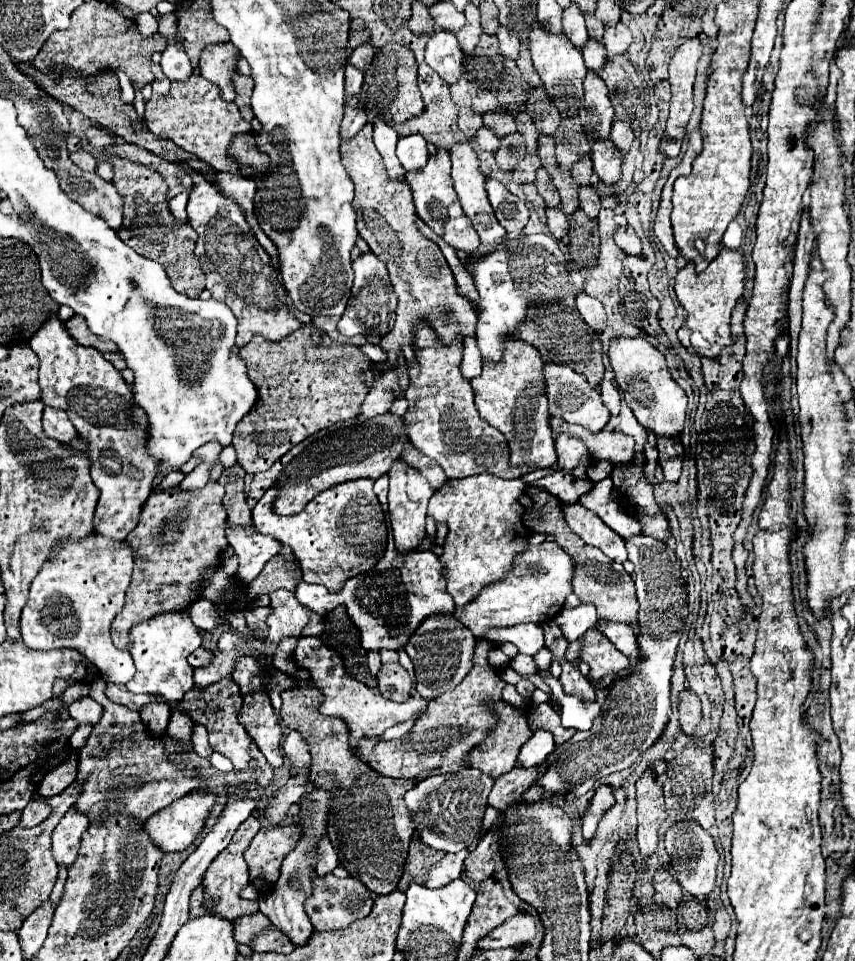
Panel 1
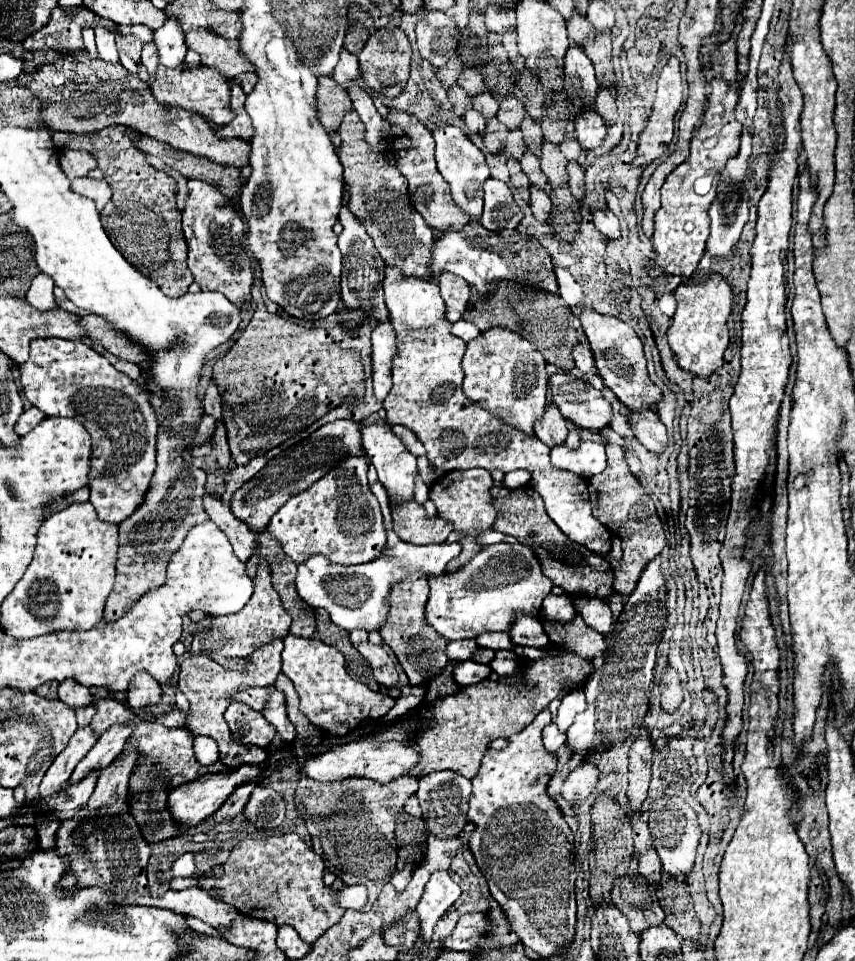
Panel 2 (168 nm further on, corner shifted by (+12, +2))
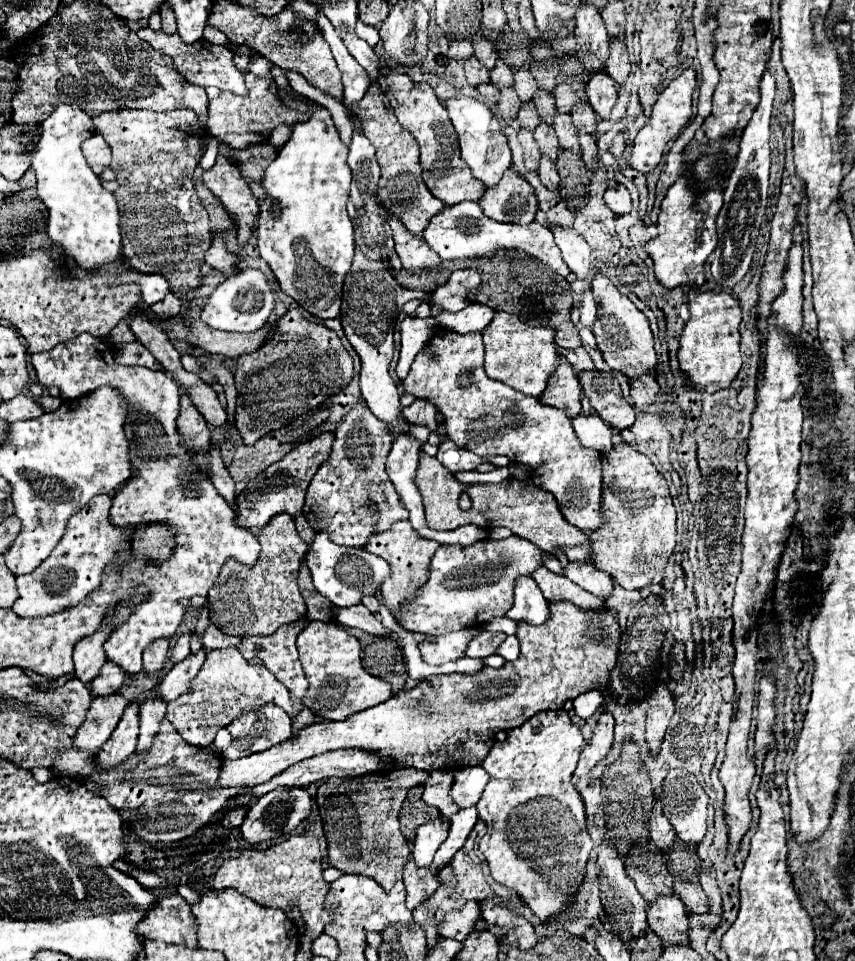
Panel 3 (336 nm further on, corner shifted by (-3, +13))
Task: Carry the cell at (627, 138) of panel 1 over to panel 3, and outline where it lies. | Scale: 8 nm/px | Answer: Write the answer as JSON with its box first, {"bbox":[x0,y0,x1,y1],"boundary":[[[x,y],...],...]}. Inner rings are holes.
{"bbox":[606,36,630,86],"boundary":[[[612,36],[610,38],[610,56],[606,64],[606,72],[612,76],[612,80],[622,86],[628,80],[630,74],[630,60],[624,44],[624,36]]]}

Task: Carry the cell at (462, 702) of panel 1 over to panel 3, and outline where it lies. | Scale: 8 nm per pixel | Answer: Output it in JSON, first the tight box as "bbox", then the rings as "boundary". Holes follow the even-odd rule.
{"bbox":[212,750,386,822],"boundary":[[[332,750],[332,752],[324,752],[316,758],[308,758],[304,762],[298,762],[294,766],[290,766],[288,770],[284,770],[282,774],[276,774],[272,780],[264,782],[264,784],[258,784],[258,786],[252,786],[246,790],[246,794],[240,794],[236,798],[232,798],[220,812],[216,812],[216,816],[212,816],[212,822],[218,822],[222,820],[222,816],[228,812],[228,810],[234,810],[234,808],[240,808],[240,806],[250,806],[254,804],[260,796],[276,790],[278,786],[288,786],[288,788],[306,788],[310,784],[318,784],[318,782],[324,782],[332,776],[338,776],[338,778],[356,778],[356,776],[364,776],[364,774],[370,774],[370,772],[380,772],[380,770],[386,770],[386,766],[376,760],[374,754],[368,754],[368,752],[362,752],[362,750]]]}

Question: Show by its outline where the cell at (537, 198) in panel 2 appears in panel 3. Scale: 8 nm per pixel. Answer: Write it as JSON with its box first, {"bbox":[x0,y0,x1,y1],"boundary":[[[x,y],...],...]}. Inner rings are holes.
{"bbox":[538,156,558,190],"boundary":[[[542,156],[540,158],[540,166],[538,166],[538,176],[542,180],[542,184],[548,188],[548,190],[556,190],[558,188],[558,172],[556,172],[556,164],[548,158],[548,156]]]}

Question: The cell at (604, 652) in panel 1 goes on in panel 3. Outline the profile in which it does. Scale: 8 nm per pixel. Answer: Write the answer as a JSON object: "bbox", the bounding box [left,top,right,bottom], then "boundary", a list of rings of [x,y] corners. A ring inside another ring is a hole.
{"bbox":[532,566,604,610],"boundary":[[[546,566],[536,568],[536,572],[532,572],[532,578],[536,580],[538,588],[542,590],[542,594],[544,594],[544,598],[548,602],[568,600],[568,602],[574,602],[576,606],[580,606],[584,610],[590,610],[590,608],[592,610],[598,610],[598,608],[604,606],[604,600],[602,598],[592,596],[584,588],[572,584],[566,576],[550,572]]]}

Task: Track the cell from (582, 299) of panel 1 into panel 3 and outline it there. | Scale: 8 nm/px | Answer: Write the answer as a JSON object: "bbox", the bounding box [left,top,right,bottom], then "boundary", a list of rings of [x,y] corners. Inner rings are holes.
{"bbox":[548,224,592,280],"boundary":[[[548,224],[548,228],[552,230],[552,234],[556,238],[556,244],[558,244],[560,252],[562,252],[562,258],[568,264],[568,268],[580,280],[584,280],[586,274],[588,274],[588,268],[590,268],[590,252],[592,252],[592,248],[572,228],[564,228],[564,226],[558,226],[558,224]]]}

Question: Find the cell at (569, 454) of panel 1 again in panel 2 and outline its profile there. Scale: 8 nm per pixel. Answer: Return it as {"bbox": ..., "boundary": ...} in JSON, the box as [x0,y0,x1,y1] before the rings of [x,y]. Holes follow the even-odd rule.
{"bbox":[535,403,569,447],"boundary":[[[549,403],[547,409],[545,409],[543,419],[539,419],[537,425],[535,425],[535,435],[537,435],[547,447],[557,447],[557,445],[565,443],[567,433],[569,433],[567,421],[565,421],[563,415],[559,413],[559,409],[557,409],[553,403]]]}

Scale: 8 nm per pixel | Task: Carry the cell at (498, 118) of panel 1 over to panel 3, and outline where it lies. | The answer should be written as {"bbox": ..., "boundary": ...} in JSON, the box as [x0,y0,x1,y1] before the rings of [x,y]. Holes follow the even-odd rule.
{"bbox":[490,60,512,88],"boundary":[[[500,60],[492,70],[490,70],[490,82],[496,86],[496,88],[508,88],[512,86],[512,70]]]}

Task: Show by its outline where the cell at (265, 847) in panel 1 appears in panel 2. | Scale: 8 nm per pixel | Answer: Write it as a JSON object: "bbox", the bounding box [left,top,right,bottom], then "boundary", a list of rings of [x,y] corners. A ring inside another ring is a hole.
{"bbox":[201,833,345,943],"boundary":[[[297,833],[273,835],[267,839],[243,839],[237,843],[237,847],[231,849],[229,859],[221,867],[225,871],[221,879],[205,879],[205,877],[201,879],[203,889],[219,889],[223,901],[231,903],[247,917],[265,919],[275,925],[295,927],[299,937],[305,943],[313,943],[321,933],[325,933],[331,925],[335,925],[345,913],[345,909],[337,903],[339,891],[323,883],[323,873],[325,873],[323,859],[311,847],[307,847]]]}

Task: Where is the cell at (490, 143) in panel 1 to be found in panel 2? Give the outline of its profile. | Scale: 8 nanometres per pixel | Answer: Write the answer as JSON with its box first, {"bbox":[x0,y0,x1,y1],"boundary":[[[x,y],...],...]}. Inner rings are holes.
{"bbox":[463,111,485,135],"boundary":[[[467,111],[465,115],[463,115],[463,121],[465,121],[465,125],[469,127],[469,131],[471,133],[477,133],[477,135],[483,135],[483,131],[485,131],[485,119],[483,119],[483,115],[481,113],[477,113],[477,111]]]}

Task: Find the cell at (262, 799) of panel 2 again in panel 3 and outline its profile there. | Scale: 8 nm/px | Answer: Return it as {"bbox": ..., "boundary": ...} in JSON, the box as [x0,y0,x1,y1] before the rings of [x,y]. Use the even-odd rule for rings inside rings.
{"bbox":[240,788,312,844],"boundary":[[[276,788],[248,808],[244,822],[240,826],[240,834],[250,844],[282,838],[290,834],[302,820],[306,820],[310,816],[310,810],[312,810],[312,798],[304,788]]]}

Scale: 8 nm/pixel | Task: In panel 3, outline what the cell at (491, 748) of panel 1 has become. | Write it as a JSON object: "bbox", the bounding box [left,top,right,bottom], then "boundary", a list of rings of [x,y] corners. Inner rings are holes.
{"bbox":[218,604,620,786],"boundary":[[[550,604],[550,618],[548,622],[534,626],[534,624],[518,624],[516,638],[520,640],[520,656],[516,662],[506,662],[502,668],[482,668],[476,674],[442,674],[442,676],[428,676],[418,686],[410,690],[402,690],[390,700],[372,706],[364,712],[356,712],[342,722],[328,722],[320,720],[302,728],[298,736],[292,736],[288,742],[282,742],[270,750],[256,752],[244,756],[240,760],[224,760],[220,770],[218,784],[222,786],[256,786],[262,784],[276,774],[284,772],[296,762],[306,758],[340,750],[340,748],[358,748],[370,754],[376,754],[380,762],[390,768],[408,768],[414,766],[418,770],[460,770],[466,766],[480,766],[482,760],[488,756],[494,736],[500,730],[516,728],[524,724],[524,720],[532,718],[536,712],[542,710],[556,710],[562,708],[566,700],[574,700],[576,696],[590,692],[590,690],[608,690],[610,672],[616,666],[618,658],[618,644],[620,644],[620,626],[618,618],[612,610],[608,612],[582,612],[574,604]]]}

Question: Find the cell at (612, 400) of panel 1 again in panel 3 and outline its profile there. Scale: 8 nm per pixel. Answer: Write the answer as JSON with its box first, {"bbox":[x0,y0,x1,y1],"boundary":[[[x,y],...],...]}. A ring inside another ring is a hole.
{"bbox":[580,290,596,328],"boundary":[[[586,290],[580,300],[580,324],[592,328],[596,320],[596,302],[592,298],[592,290]]]}

